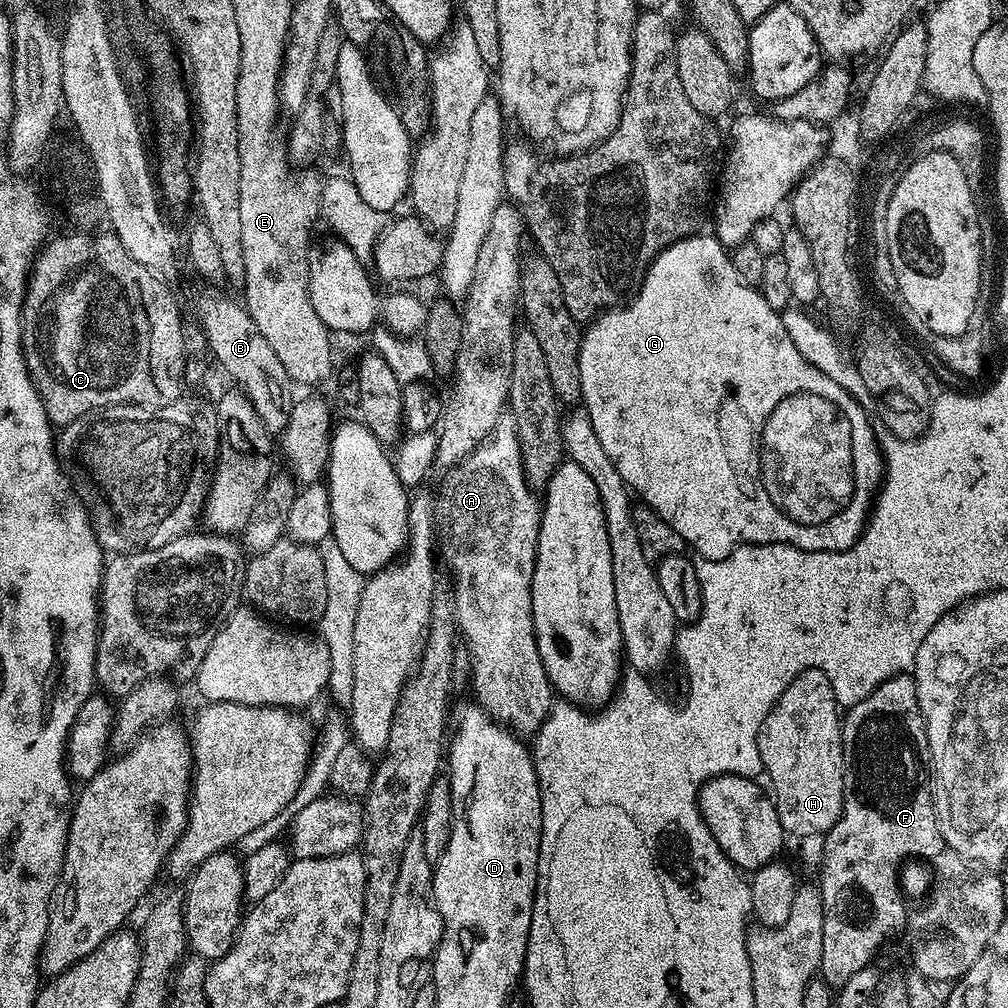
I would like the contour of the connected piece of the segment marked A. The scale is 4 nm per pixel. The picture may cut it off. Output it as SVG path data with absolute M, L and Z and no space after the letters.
M501 422L497 424L487 440L482 441L472 452L453 464L456 465L445 474L444 481L440 484L440 497L437 495L434 500L434 524L438 529L439 555L440 552L444 555L444 560L448 563L449 570L452 571L452 580L456 583L452 588L453 601L451 600L454 605L454 624L459 635L461 632L465 642L468 643L468 660L472 663L472 688L476 691L474 700L496 723L503 724L505 728L517 734L525 734L524 732L532 734L543 724L544 717L548 715L548 709L554 703L554 689L549 684L548 675L542 666L542 658L538 654L536 635L532 625L532 574L536 565L536 542L540 533L542 504L537 497L536 500L532 497L534 495L533 489L524 478L524 463L522 462L515 423Z

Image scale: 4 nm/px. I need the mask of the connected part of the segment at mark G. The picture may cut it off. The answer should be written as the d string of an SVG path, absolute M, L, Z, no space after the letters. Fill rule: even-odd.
M697 234L697 235L695 235L695 236L687 236L687 237L686 237L686 239L684 239L684 240L675 240L675 242L673 242L673 243L672 243L672 244L671 244L671 245L670 245L670 247L669 247L669 248L663 248L663 249L662 249L662 251L660 251L660 253L658 253L658 255L657 255L657 256L655 256L655 257L654 257L654 259L652 259L652 265L651 265L651 266L650 266L650 267L648 267L648 273L647 273L647 274L645 274L645 276L644 276L644 279L643 279L643 280L641 280L641 282L640 282L640 286L639 286L639 289L638 289L638 291L637 291L637 292L636 292L636 293L635 293L635 295L633 295L633 296L632 296L632 297L631 297L631 299L629 299L629 300L628 300L628 301L627 301L627 303L625 303L625 304L624 304L624 305L623 305L623 306L617 306L617 307L614 307L614 308L610 308L610 309L608 309L608 311L607 311L607 312L601 312L601 313L600 313L600 315L599 315L599 316L597 316L597 317L595 317L595 319L593 319L593 320L592 320L592 321L591 321L591 323L589 323L589 324L588 324L588 325L587 325L587 327L585 327L585 328L584 328L584 329L583 329L583 332L582 332L582 335L581 335L581 338L580 338L580 353L579 353L579 354L578 354L578 358L577 358L577 359L576 359L576 361L577 361L577 362L578 362L578 374L579 374L579 375L580 375L580 400L581 400L581 401L582 401L582 408L583 408L583 411L584 411L584 412L585 412L585 413L586 413L586 415L587 415L587 417L588 417L588 420L589 420L589 422L591 422L591 423L592 423L592 429L593 429L593 430L594 430L594 434L595 434L595 435L596 435L596 437L597 437L597 438L598 438L598 442L600 442L600 443L601 443L601 444L602 444L602 450L606 450L606 454L607 454L607 455L608 455L608 457L609 457L609 458L610 458L610 462L614 462L614 466L615 466L615 467L616 467L616 469L617 469L617 470L618 470L618 474L622 474L622 478L623 478L623 479L624 479L624 483L625 483L625 484L627 484L627 485L628 485L628 487L629 487L629 489L631 489L631 491L632 491L632 492L633 492L633 493L635 493L635 495L636 495L636 492L637 492L637 494L638 494L638 495L640 495L640 496L637 496L637 497L639 497L639 499L640 499L640 500L641 500L641 501L643 501L643 503L645 503L645 504L647 504L647 505L648 505L648 507L649 507L649 508L652 508L652 509L653 509L653 510L654 510L654 511L656 511L656 515L658 515L658 516L661 516L661 518L663 518L663 519L664 519L664 520L665 520L665 521L666 521L666 522L667 522L667 523L668 523L668 524L669 524L669 525L670 525L670 526L674 526L674 530L678 530L678 534L679 534L679 535L680 535L680 537L682 537L682 539L683 539L683 540L684 540L684 543L685 543L685 545L687 545L687 547L688 547L688 548L689 548L689 549L691 549L691 548L693 548L693 550L694 550L694 551L696 551L696 552L697 552L697 553L696 553L696 554L695 554L695 555L696 555L696 556L697 556L697 557L700 557L700 558L703 558L703 559L705 559L705 560L721 560L721 559L722 559L722 558L726 558L726 557L727 557L727 556L728 556L728 555L729 555L729 554L730 554L730 553L731 553L731 552L732 552L732 551L734 551L734 549L736 549L736 548L738 548L738 547L740 547L740 545L741 545L741 544L789 544L789 545L790 545L790 546L794 546L794 547L795 547L795 548L801 548L801 549L802 549L802 550L806 550L806 551L807 551L807 552L841 552L841 551L842 551L842 550L846 550L846 549L847 549L847 548L848 548L848 547L849 547L849 546L851 546L851 544L855 544L855 543L856 543L856 541L857 541L857 540L859 540L859 539L860 539L860 534L861 534L861 532L863 532L863 531L864 531L864 529L865 529L865 527L866 527L866 520L865 520L865 517L864 517L864 516L863 516L863 515L862 515L862 516L861 516L861 517L860 517L860 516L856 516L856 508L857 508L857 510L858 510L858 511L860 511L860 512L864 512L864 511L865 511L865 512L864 512L864 513L867 513L867 512L868 512L868 511L869 511L869 508L870 508L870 507L871 507L871 506L872 506L872 505L873 505L873 502L874 502L874 495L875 495L875 494L876 494L876 493L877 493L877 490L878 490L878 485L879 485L879 484L880 484L880 483L881 483L881 480L882 480L882 476L881 476L881 472L882 472L882 448L881 448L881 445L880 445L880 444L879 444L879 443L878 443L878 436L877 436L877 440L876 440L876 436L875 436L875 434L874 434L874 433L872 433L872 424L871 424L871 422L870 422L870 421L868 421L868 416L867 416L867 414L866 414L866 413L864 413L864 408L863 408L863 406L862 406L862 405L860 405L860 404L859 404L859 402L858 402L858 401L856 401L856 400L855 400L855 398L854 398L854 397L852 397L852 396L855 396L855 395L853 395L853 393L852 393L852 392L851 392L851 391L849 391L849 389L846 389L846 388L843 388L843 387L842 387L842 386L841 386L841 385L840 385L840 384L839 384L839 383L838 383L838 382L834 382L834 378L826 378L826 374L822 374L822 370L818 370L818 369L817 369L817 368L816 368L816 367L815 367L815 366L813 366L813 365L812 365L812 364L811 364L811 363L810 363L810 361L809 361L809 360L807 360L807 359L806 359L806 358L798 358L798 346L794 346L794 342L793 342L793 341L792 341L792 339L791 339L791 338L790 338L790 334L789 334L789 333L788 333L788 331L787 331L787 330L786 330L786 326L785 326L785 325L784 325L784 323L783 323L783 322L782 322L782 318L781 318L781 317L780 317L780 312L779 312L779 311L776 311L776 310L774 310L774 309L772 309L772 308L771 308L771 306L770 306L770 303L769 303L769 302L766 302L766 298L765 298L765 297L764 297L764 296L763 296L763 294L762 294L762 292L761 292L761 289L760 289L760 288L759 288L759 287L756 287L756 286L753 286L753 285L751 285L751 284L746 284L746 283L744 283L744 279L743 279L743 278L742 278L742 277L740 277L740 275L739 275L739 274L738 274L738 272L737 272L737 271L736 271L736 270L734 270L734 262L733 262L733 261L732 261L732 257L731 257L731 255L730 255L730 252L729 252L729 249L727 249L727 248L725 248L725 247L724 247L724 245L723 245L723 244L721 244L721 243L720 243L720 241L719 241L719 240L717 240L717 239L716 239L716 237L715 237L715 235L712 235L712 234L708 234L708 236L704 236L704 235L705 235L705 234ZM780 386L784 386L784 392L792 392L792 390L798 390L798 388L800 388L800 390L804 390L804 392L806 392L806 390L814 390L814 392L816 392L816 394L808 394L808 400L812 400L812 398L816 398L816 400L818 400L818 398L820 398L820 450L816 450L816 464L810 464L810 476L808 476L808 480L806 480L806 478L800 478L800 480L760 480L760 478L758 478L758 476L756 476L756 474L758 474L758 464L756 464L756 440L758 440L758 430L760 430L760 426L762 426L762 422L764 422L764 418L766 418L766 414L768 414L768 412L770 412L770 410L772 410L772 406L774 406L774 404L768 404L768 406L766 406L766 402L760 402L760 400L762 400L762 398L766 398L766 394L768 394L768 392L772 392L772 390L776 390L776 392L780 392Z

